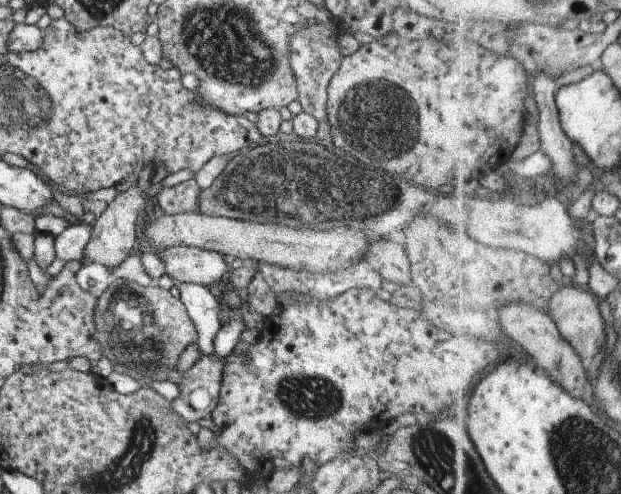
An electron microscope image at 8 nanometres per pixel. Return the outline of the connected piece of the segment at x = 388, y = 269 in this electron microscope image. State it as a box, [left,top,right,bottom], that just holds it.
[364,236,413,288]

